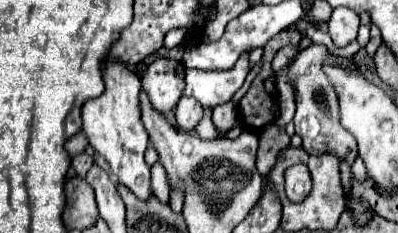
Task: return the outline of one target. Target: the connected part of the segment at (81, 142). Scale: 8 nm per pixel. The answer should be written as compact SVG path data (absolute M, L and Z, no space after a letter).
M80 131L78 135L74 135L74 137L66 143L66 151L68 151L72 157L78 155L78 153L82 153L82 151L86 151L86 147L88 147L88 137L82 135L82 131Z

